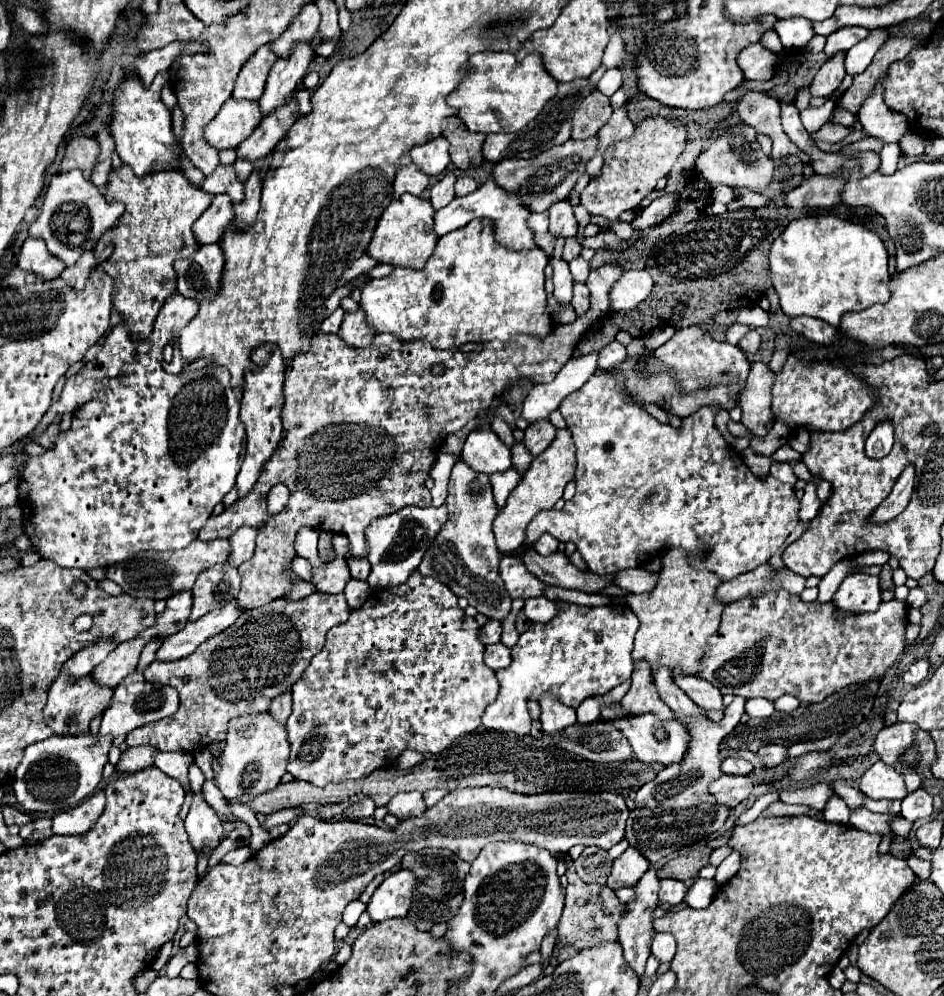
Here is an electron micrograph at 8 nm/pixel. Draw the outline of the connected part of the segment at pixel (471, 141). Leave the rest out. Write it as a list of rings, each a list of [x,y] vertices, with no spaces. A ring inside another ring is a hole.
[[[449,117],[447,121],[453,127],[445,129],[443,135],[451,143],[449,153],[451,153],[451,161],[455,163],[455,167],[459,167],[463,171],[479,167],[485,161],[483,151],[481,151],[485,135],[483,133],[471,133],[469,129],[465,129],[465,125],[459,117]]]

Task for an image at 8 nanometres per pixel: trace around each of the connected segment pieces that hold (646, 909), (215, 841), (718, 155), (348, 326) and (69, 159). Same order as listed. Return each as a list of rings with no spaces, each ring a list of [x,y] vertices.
[[[651,865],[639,883],[635,885],[637,899],[633,903],[627,903],[625,915],[619,921],[619,943],[623,947],[623,955],[631,969],[637,973],[637,977],[643,977],[645,961],[651,955],[649,939],[653,933],[651,925],[651,911],[657,905],[657,893],[659,893],[659,867]]]
[[[191,793],[191,807],[185,819],[185,829],[195,851],[211,853],[223,839],[223,823],[219,815],[199,793]]]
[[[745,123],[739,125],[739,131],[729,131],[723,137],[719,137],[709,149],[705,149],[697,157],[697,173],[711,185],[729,185],[731,189],[749,189],[753,193],[761,193],[769,187],[773,179],[773,161],[761,151],[761,145],[757,145],[755,131],[747,127]]]
[[[359,309],[355,313],[345,313],[337,335],[355,349],[367,349],[371,345],[375,333],[373,333],[373,329],[369,329],[369,325],[365,323],[365,313]]]
[[[75,137],[67,145],[65,157],[61,161],[61,173],[67,173],[71,169],[81,169],[85,179],[91,179],[93,165],[99,157],[99,145],[93,137]]]

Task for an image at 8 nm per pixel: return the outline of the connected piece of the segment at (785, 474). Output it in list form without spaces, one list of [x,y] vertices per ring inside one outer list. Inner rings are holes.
[[[771,463],[769,473],[773,477],[779,477],[783,483],[789,483],[789,485],[796,484],[797,477],[795,477],[795,473],[793,473],[793,469],[791,469],[789,463]]]

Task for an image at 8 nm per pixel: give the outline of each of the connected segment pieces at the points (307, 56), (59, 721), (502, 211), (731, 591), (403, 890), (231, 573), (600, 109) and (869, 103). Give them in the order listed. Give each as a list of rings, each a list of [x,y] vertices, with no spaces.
[[[303,43],[303,45],[297,45],[293,49],[291,57],[275,61],[275,65],[269,71],[265,91],[259,99],[261,117],[267,117],[277,107],[287,103],[289,95],[293,95],[299,81],[307,75],[307,67],[309,67],[311,57],[313,57],[311,45]]]
[[[63,675],[55,679],[55,683],[49,689],[49,699],[47,705],[43,709],[45,715],[45,723],[53,729],[53,733],[57,735],[81,735],[81,733],[89,733],[89,723],[95,715],[103,713],[109,703],[111,703],[111,695],[113,689],[109,687],[101,687],[95,685],[89,677],[77,679],[77,681],[67,681]]]
[[[489,177],[477,191],[465,195],[465,197],[455,197],[455,201],[451,201],[451,205],[439,209],[435,213],[435,233],[441,237],[445,233],[451,233],[455,229],[461,229],[463,225],[467,225],[473,219],[481,219],[487,217],[493,221],[493,233],[495,233],[495,241],[501,247],[509,247],[513,251],[525,251],[525,249],[533,249],[535,247],[535,237],[533,231],[527,225],[531,211],[525,209],[525,205],[521,203],[521,199],[515,193],[509,193],[505,189],[501,189],[493,177]]]
[[[765,563],[749,573],[743,573],[731,581],[721,583],[715,591],[715,601],[727,605],[741,597],[761,597],[775,589],[799,595],[805,589],[805,579],[787,569],[785,565],[775,569],[771,563]]]
[[[397,871],[389,875],[373,893],[367,913],[371,915],[373,923],[405,917],[411,907],[411,897],[415,889],[417,877],[411,871]]]
[[[213,565],[201,575],[197,575],[197,581],[191,589],[193,593],[193,607],[189,621],[197,621],[205,613],[233,601],[239,593],[241,577],[235,567],[231,565]]]
[[[595,89],[585,101],[579,105],[577,113],[573,115],[573,139],[587,139],[597,135],[597,131],[609,121],[613,113],[611,101],[599,89]]]
[[[887,73],[881,79],[877,79],[877,85],[873,87],[871,97],[865,97],[857,117],[869,135],[879,137],[884,143],[898,143],[900,138],[909,132],[909,123],[907,123],[905,115],[893,113],[883,103],[885,77],[887,77]]]

